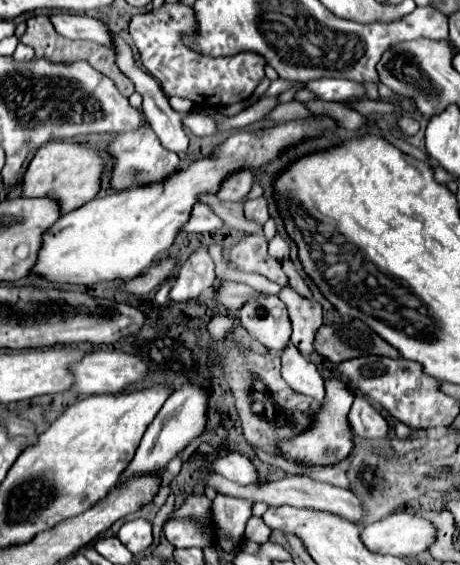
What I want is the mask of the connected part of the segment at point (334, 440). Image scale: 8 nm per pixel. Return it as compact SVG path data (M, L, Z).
M326 380L328 382L328 402L322 406L322 410L316 414L314 418L314 424L308 432L292 438L292 440L282 440L280 442L280 452L286 454L286 456L292 456L294 460L304 460L304 462L310 462L310 464L336 464L336 462L342 462L350 450L352 450L352 434L350 434L350 428L348 428L348 420L346 420L346 414L352 406L352 400L354 400L354 394L348 390L348 386L340 380Z

